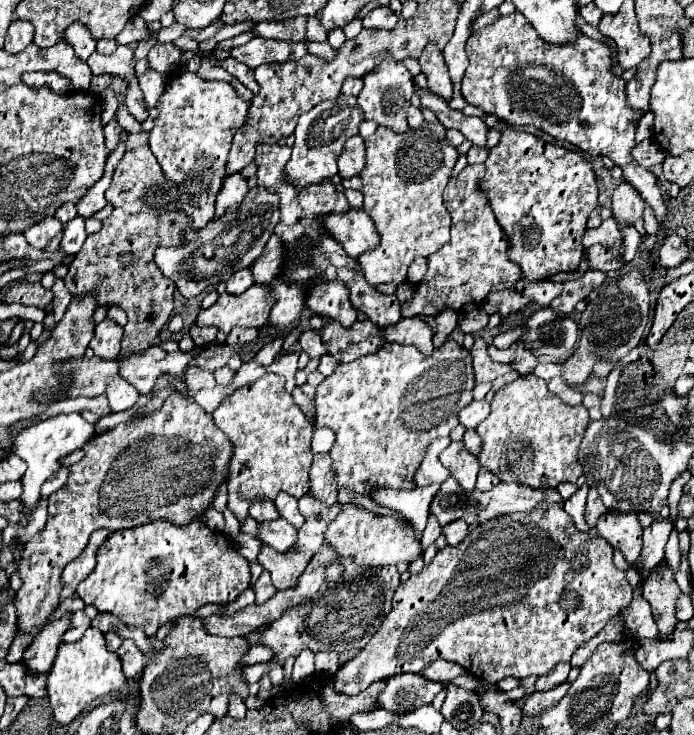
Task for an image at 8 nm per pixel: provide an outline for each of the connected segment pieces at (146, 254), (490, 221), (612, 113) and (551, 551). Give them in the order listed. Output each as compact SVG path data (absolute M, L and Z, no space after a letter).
M119 102L115 116L121 128L128 132L125 154L115 166L111 186L105 194L107 202L113 204L115 210L107 220L103 220L101 230L85 240L81 252L69 264L65 284L73 296L97 292L99 306L117 304L127 312L129 322L123 332L121 354L131 354L149 348L173 312L175 288L173 282L165 280L165 276L157 272L153 252L159 246L183 244L185 238L181 232L191 228L185 216L173 212L173 196L177 196L177 188L173 188L161 174L161 168L147 146L149 134L143 132L137 120L133 120L125 102Z
M469 164L449 180L443 200L453 222L451 238L441 250L427 256L427 274L417 284L413 298L401 306L403 318L437 316L447 308L455 312L469 312L477 308L477 304L481 306L491 290L505 290L521 280L517 264L513 264L507 256L507 236L497 224L485 192L477 188L481 176L485 176L485 166Z
M515 12L511 16L501 16L491 26L477 30L467 40L467 56L469 56L469 68L467 68L467 76L463 78L461 94L469 104L479 106L485 114L493 114L503 122L515 126L535 126L545 134L553 136L555 140L565 140L579 146L583 152L587 152L593 158L609 156L623 170L623 178L655 210L659 222L667 220L667 206L661 198L661 190L655 174L639 166L631 156L633 148L637 146L635 128L641 116L645 114L645 110L637 112L627 104L625 80L617 78L611 72L611 50L607 44L593 40L585 34L579 34L577 40L569 44L549 44L541 40L541 36L537 36L537 32L525 20L525 16Z
M537 504L533 510L529 512L515 512L515 514L505 514L505 516L497 516L485 524L479 524L475 530L471 530L465 540L457 546L445 546L437 552L437 556L433 558L431 564L427 564L419 574L411 576L407 582L403 582L393 596L393 610L385 616L381 628L377 630L377 634L371 636L369 644L349 662L345 662L337 674L335 674L335 690L347 696L355 696L359 692L363 692L369 684L379 682L383 678L395 676L395 674L405 674L405 672L421 672L427 664L435 662L435 660L451 660L461 664L469 674L473 674L479 680L485 680L489 684L497 684L507 676L515 676L515 678L527 678L527 676L543 676L547 672L551 672L559 662L569 662L573 652L589 642L611 618L619 616L633 598L633 588L629 586L629 580L625 576L623 570L615 568L613 564L613 548L599 536L591 536L587 532L579 532L575 528L573 518L557 504Z

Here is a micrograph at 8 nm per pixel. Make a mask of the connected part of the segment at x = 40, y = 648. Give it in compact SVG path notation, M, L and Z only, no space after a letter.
M65 614L61 620L45 626L43 632L33 640L33 644L25 650L23 662L33 674L47 674L53 666L53 656L57 656L57 644L61 644L61 636L69 626L71 614Z

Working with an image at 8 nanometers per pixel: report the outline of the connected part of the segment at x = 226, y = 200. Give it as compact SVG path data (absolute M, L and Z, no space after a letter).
M239 172L231 174L229 178L225 178L225 184L217 196L217 212L215 212L215 218L221 218L223 214L227 212L233 212L241 206L243 198L247 196L249 192L249 186L247 186L247 178L243 178Z

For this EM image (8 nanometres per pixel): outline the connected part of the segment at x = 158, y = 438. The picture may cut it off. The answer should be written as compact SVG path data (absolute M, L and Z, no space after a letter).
M179 392L171 394L159 410L121 422L107 432L91 436L81 450L85 452L85 458L69 468L67 484L49 496L49 518L45 528L25 544L19 568L23 588L17 592L15 604L19 614L19 634L25 634L47 622L49 614L59 604L59 594L63 590L61 572L83 552L93 530L135 528L161 518L173 524L189 524L189 520L201 516L209 508L219 484L227 478L231 460L229 440L215 426L211 414L207 414L195 402L187 402Z

